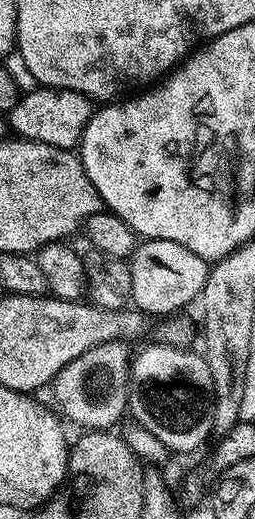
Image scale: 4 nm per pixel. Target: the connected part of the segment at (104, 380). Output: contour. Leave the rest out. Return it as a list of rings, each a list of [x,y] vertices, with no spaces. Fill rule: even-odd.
[[[122,340],[107,342],[87,350],[57,374],[51,390],[56,408],[84,430],[110,430],[129,407],[130,347]]]

